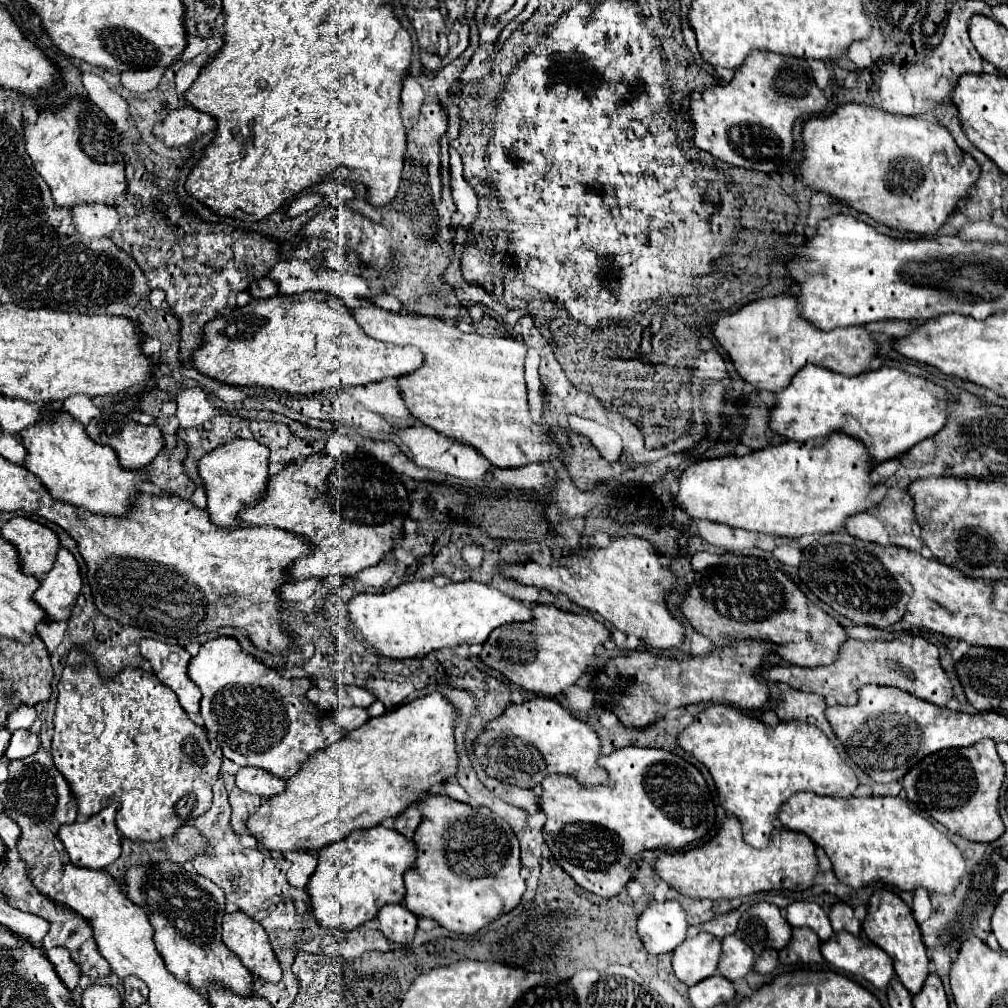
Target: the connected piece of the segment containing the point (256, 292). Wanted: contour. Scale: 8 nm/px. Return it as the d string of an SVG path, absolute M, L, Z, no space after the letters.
M257 279L249 285L247 291L253 299L269 299L269 297L277 295L277 283L271 279Z

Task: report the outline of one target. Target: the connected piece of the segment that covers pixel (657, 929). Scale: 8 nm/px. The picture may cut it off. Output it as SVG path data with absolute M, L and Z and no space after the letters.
M649 901L637 919L637 933L643 947L653 953L669 953L687 937L685 911L677 901Z

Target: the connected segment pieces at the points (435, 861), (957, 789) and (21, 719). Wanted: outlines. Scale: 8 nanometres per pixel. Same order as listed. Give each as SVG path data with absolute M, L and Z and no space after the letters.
M425 793L417 801L417 809L421 811L421 823L413 835L417 861L403 875L407 887L405 907L417 917L435 919L441 927L465 935L471 935L483 925L509 913L525 891L525 881L519 875L519 841L509 823L497 817L489 807L473 809L471 805L455 801L447 795Z
M981 739L969 747L941 749L923 757L903 777L907 799L921 811L929 813L937 823L969 841L995 841L1003 831L999 817L999 789L1005 777L1003 761L995 751L993 739Z
M25 705L19 707L17 711L11 713L11 717L9 717L9 721L7 721L9 733L15 733L17 729L29 729L29 727L33 725L35 717L37 717L37 713L35 713L33 707L25 707Z

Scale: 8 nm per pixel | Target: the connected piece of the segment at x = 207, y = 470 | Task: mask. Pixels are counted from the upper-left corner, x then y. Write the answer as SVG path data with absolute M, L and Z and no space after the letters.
M233 439L229 443L223 443L213 451L205 453L197 461L197 471L203 489L207 493L207 513L215 525L221 527L241 525L237 521L239 509L243 509L245 505L253 505L253 501L261 499L265 493L267 479L269 479L267 463L269 463L269 449L249 439Z

